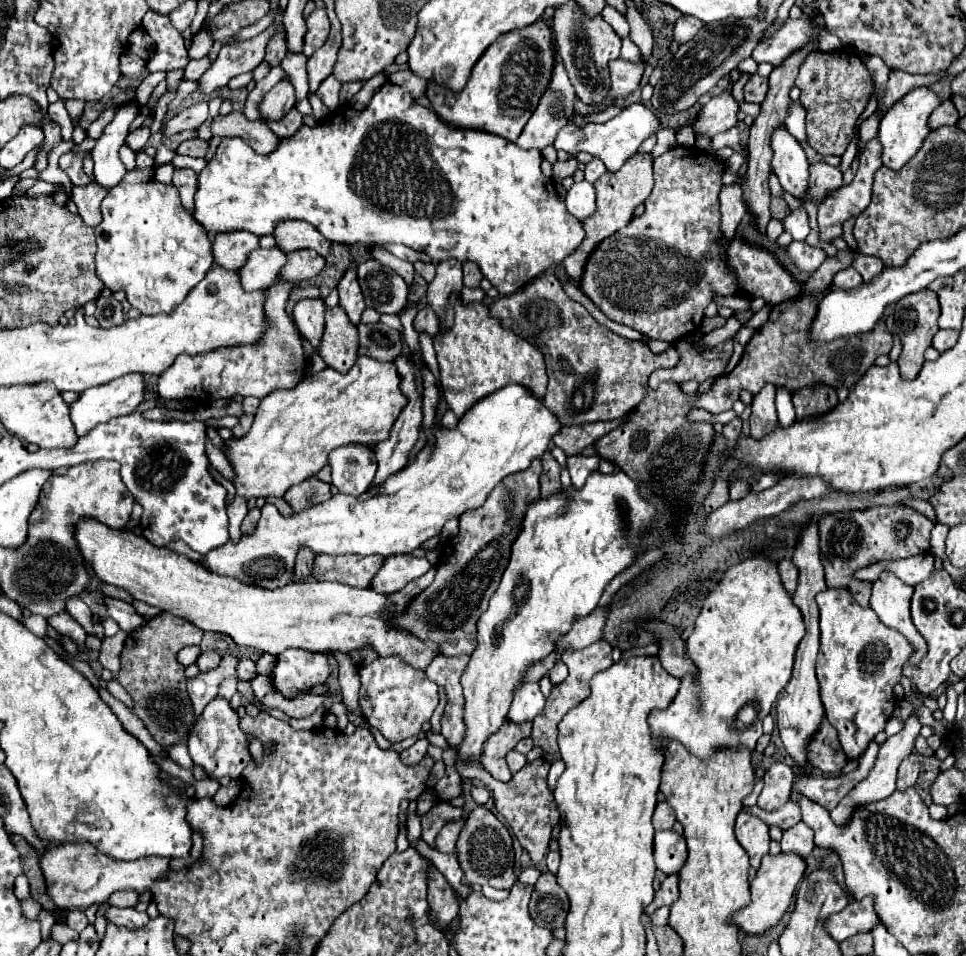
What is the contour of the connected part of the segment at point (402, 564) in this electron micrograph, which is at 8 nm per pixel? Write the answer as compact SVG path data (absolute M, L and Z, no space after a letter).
M390 556L384 566L372 580L372 590L378 594L392 594L402 590L410 580L420 578L430 570L430 562L426 558L414 556Z

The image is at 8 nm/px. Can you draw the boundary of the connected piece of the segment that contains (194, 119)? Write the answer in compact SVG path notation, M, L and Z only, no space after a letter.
M200 102L200 104L194 104L186 110L182 110L180 114L176 114L174 118L170 118L164 126L162 126L162 136L168 138L168 136L174 136L174 134L180 134L180 132L194 132L208 116L208 104L206 102Z

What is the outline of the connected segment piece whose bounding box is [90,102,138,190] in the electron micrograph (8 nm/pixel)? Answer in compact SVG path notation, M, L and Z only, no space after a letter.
M134 102L122 104L112 122L104 128L102 136L96 140L96 146L90 150L92 162L94 162L94 178L100 186L104 188L112 188L116 186L122 176L126 174L124 164L118 158L120 146L124 144L124 138L128 136L130 124L134 122L134 118L138 116L138 106Z

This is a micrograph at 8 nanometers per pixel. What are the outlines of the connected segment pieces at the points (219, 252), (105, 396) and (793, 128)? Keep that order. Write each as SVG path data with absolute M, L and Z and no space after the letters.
M228 232L228 234L216 234L212 242L212 256L214 266L222 266L226 270L238 270L246 262L248 252L256 250L258 236L250 232Z
M126 374L118 380L112 380L108 384L102 384L98 388L88 388L86 392L80 394L80 398L70 406L70 420L76 428L78 436L86 436L94 426L108 422L118 416L126 416L136 410L136 406L142 402L144 396L144 380L140 374Z
M792 104L790 106L790 114L786 118L786 130L798 142L804 142L806 140L806 134L804 134L804 118L806 118L806 110L802 108L802 104Z

